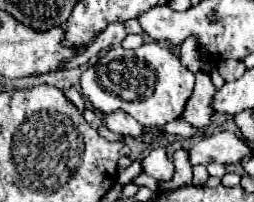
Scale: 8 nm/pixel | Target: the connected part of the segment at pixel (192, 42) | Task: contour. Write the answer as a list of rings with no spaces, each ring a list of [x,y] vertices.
[[[188,37],[188,39],[182,43],[182,47],[180,47],[180,59],[182,59],[182,63],[184,63],[188,69],[192,69],[194,73],[200,69],[200,67],[198,67],[198,55],[200,55],[200,51],[198,51],[198,45],[196,45],[196,37]]]

